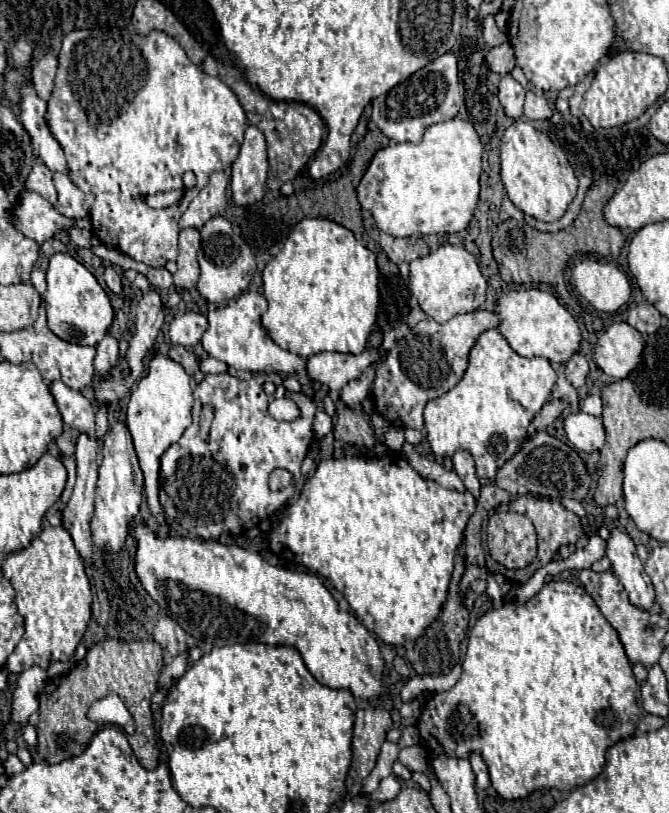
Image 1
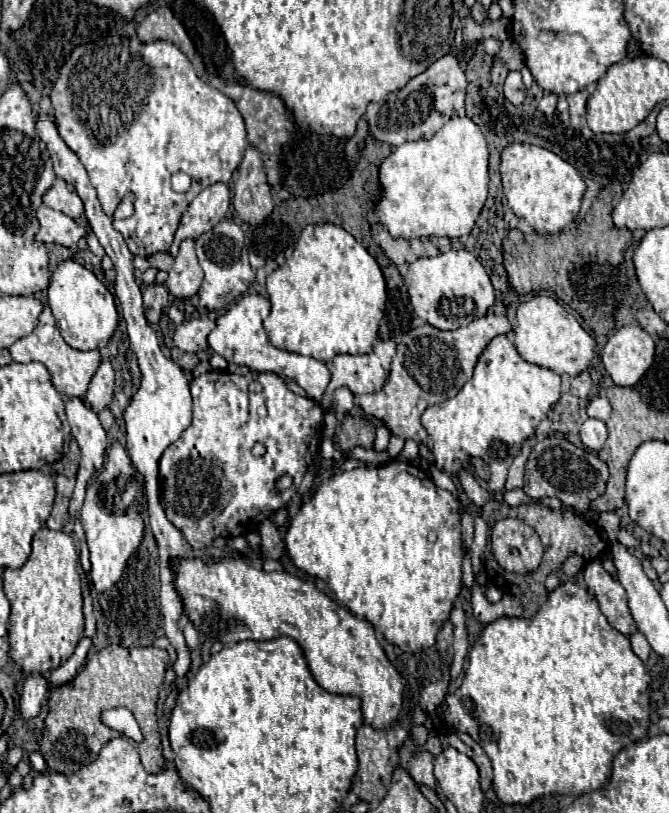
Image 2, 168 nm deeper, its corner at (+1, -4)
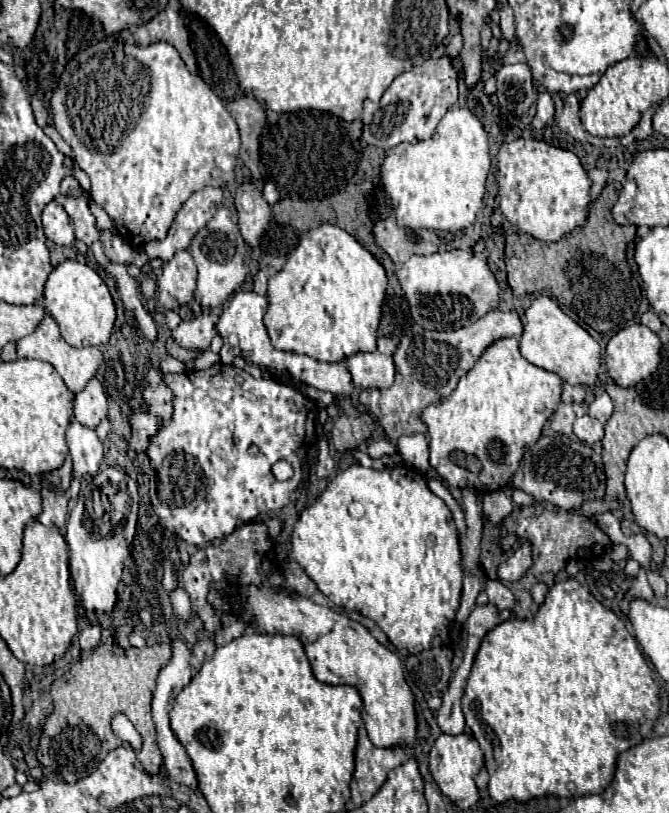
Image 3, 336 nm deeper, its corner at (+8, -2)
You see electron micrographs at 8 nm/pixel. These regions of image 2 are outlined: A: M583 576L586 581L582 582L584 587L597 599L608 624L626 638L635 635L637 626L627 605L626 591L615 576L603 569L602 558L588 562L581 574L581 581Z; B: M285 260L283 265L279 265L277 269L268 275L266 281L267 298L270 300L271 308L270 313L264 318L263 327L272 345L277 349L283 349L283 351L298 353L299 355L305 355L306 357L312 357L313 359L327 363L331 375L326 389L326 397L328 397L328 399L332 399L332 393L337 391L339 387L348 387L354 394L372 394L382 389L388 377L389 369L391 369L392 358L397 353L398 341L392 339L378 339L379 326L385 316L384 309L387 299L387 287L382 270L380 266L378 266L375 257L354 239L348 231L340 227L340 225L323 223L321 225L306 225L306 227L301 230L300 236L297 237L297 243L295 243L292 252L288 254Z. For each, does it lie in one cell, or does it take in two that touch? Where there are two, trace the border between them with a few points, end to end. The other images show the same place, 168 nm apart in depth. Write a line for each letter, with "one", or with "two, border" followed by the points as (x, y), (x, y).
A: one
B: two, border (377, 338), (373, 342), (370, 352), (363, 354), (339, 353), (327, 364)

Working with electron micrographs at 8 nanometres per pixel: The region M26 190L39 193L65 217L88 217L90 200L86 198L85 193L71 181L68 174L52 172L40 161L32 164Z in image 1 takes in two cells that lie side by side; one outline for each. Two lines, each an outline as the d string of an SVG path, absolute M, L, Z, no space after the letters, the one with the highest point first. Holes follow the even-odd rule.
M33 162L32 170L30 170L29 178L26 181L26 190L39 193L49 203L57 206L58 193L55 190L54 172L49 170L42 162Z
M54 172L55 190L58 193L57 211L72 219L88 217L90 200L85 193L71 181L68 174Z

